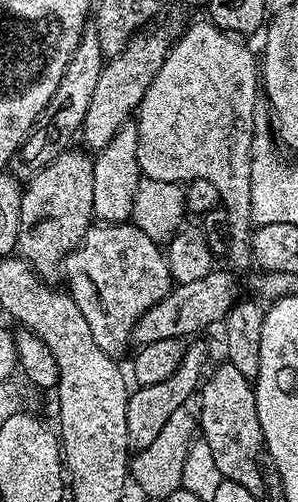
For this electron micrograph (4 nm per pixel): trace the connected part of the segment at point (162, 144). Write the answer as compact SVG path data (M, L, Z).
M202 21L194 27L186 26L183 34L173 44L169 55L163 61L163 69L159 69L159 73L155 73L155 81L151 81L151 85L147 89L147 93L143 97L141 106L135 115L137 125L137 136L139 137L139 149L137 156L139 157L139 165L141 166L142 176L146 179L153 179L156 183L179 183L184 184L190 179L202 179L203 181L211 181L211 185L215 185L215 189L219 189L219 197L221 198L220 206L229 214L229 245L227 248L228 266L234 272L248 272L254 266L253 262L253 233L255 224L251 213L251 159L252 159L252 137L254 132L254 118L259 111L257 106L257 95L259 99L259 59L256 54L252 55L247 48L244 47L242 40L236 35L230 35L229 32L219 29L214 23Z

